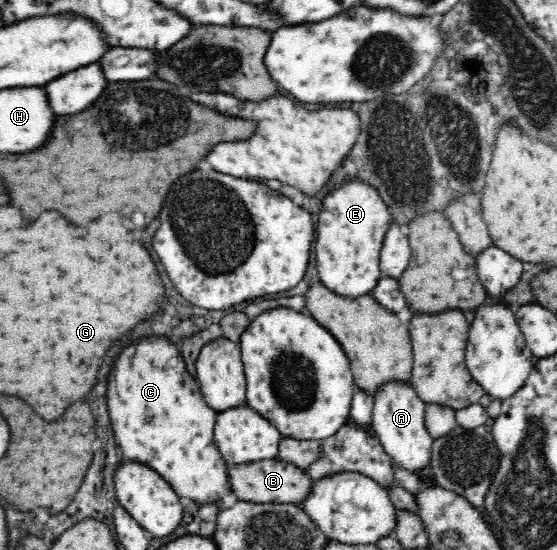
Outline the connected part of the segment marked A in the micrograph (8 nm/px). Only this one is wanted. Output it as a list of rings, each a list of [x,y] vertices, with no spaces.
[[[391,381],[383,385],[381,391],[374,397],[371,423],[371,433],[379,440],[384,452],[390,457],[392,465],[422,478],[428,473],[431,465],[434,442],[424,424],[425,405],[411,382],[405,385],[398,381]]]

